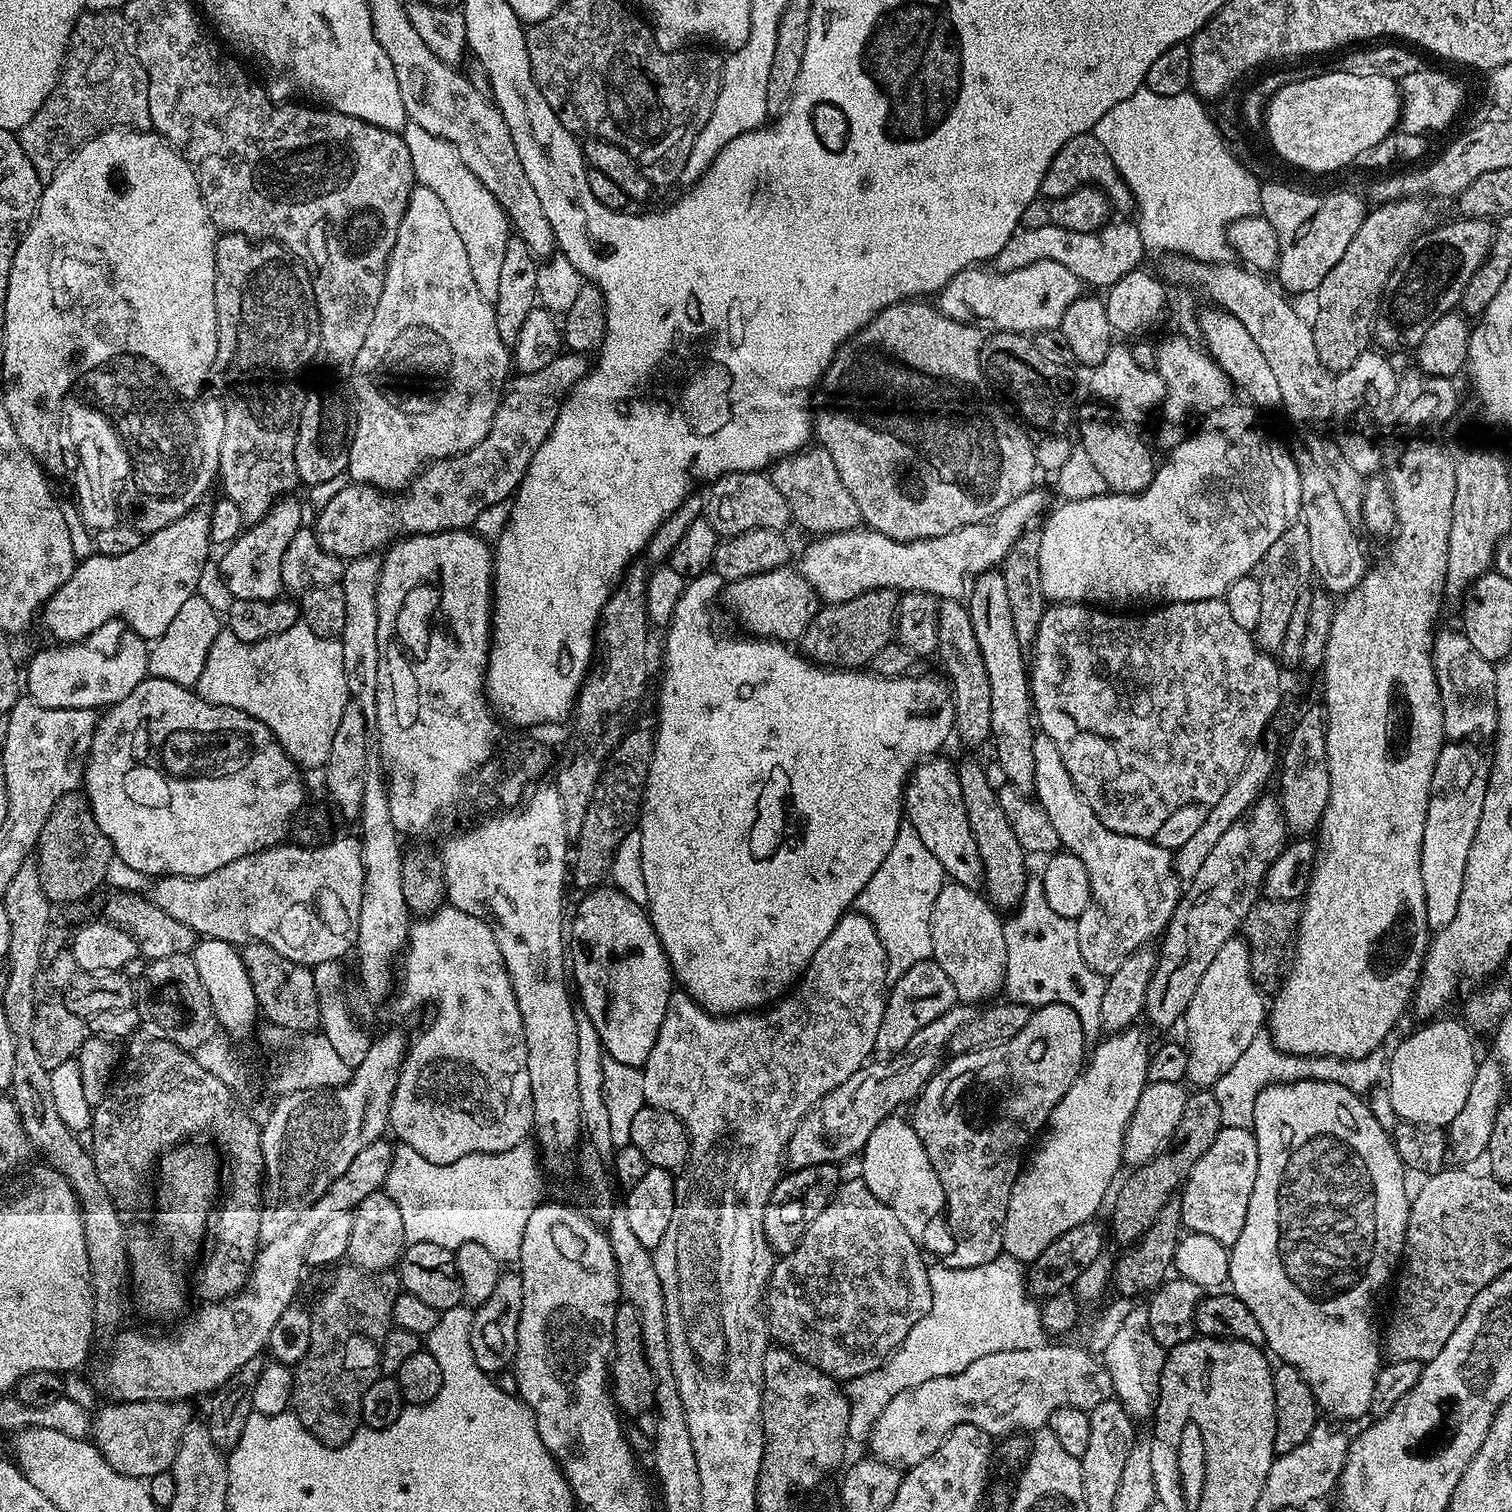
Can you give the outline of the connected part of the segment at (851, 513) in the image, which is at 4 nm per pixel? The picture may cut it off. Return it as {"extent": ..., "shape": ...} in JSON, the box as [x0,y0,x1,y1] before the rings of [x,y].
{"extent":[770,446,862,537],"shape":[[[805,446],[793,456],[784,456],[771,465],[770,475],[774,486],[778,486],[782,498],[792,511],[793,521],[801,524],[808,532],[814,533],[817,537],[828,535],[829,532],[850,532],[861,527],[862,521],[858,502],[842,478],[838,478],[838,466],[834,466],[834,458],[822,446]]]}

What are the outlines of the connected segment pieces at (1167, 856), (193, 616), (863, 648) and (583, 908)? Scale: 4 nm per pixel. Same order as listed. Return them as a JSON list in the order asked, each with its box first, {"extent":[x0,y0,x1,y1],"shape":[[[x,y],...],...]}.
[{"extent":[1033,731,1182,978],"shape":[[[1037,731],[1033,735],[1033,748],[1034,799],[1046,810],[1046,818],[1050,818],[1054,830],[1058,830],[1061,845],[1082,858],[1082,866],[1090,874],[1090,902],[1076,920],[1079,949],[1090,969],[1107,978],[1130,954],[1151,945],[1151,940],[1155,941],[1167,928],[1182,891],[1174,856],[1152,840],[1119,836],[1109,828],[1084,832],[1084,820],[1095,821],[1096,815],[1073,786],[1058,746],[1054,746],[1045,732]]]},{"extent":[148,594,222,688],"shape":[[[203,594],[186,598],[174,617],[174,622],[157,640],[151,641],[148,649],[148,676],[166,678],[166,682],[178,682],[183,688],[192,688],[202,674],[206,654],[214,644],[214,638],[222,630],[222,620],[216,617],[212,604]]]},{"extent":[798,588,898,670],"shape":[[[890,588],[870,590],[841,604],[821,607],[810,626],[806,626],[806,630],[801,634],[798,641],[799,651],[812,663],[827,666],[832,670],[871,665],[874,654],[878,654],[882,646],[893,643],[897,615],[898,596]]]},{"extent":[570,886,674,1069],"shape":[[[615,886],[585,891],[570,920],[570,976],[580,987],[578,1003],[590,1014],[590,1022],[594,1022],[598,1038],[602,1038],[606,1056],[614,1062],[643,1069],[650,1050],[654,1050],[654,1038],[658,1038],[662,1018],[666,1018],[666,1002],[674,990],[674,973],[645,905],[630,902]]]}]

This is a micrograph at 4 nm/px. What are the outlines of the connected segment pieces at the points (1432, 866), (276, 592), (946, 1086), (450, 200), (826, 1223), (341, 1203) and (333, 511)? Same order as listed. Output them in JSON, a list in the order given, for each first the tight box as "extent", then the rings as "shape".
[{"extent":[1420,742,1490,930],"shape":[[[1472,742],[1445,743],[1434,770],[1420,855],[1422,882],[1426,886],[1426,918],[1432,930],[1446,927],[1450,918],[1458,914],[1466,858],[1470,858],[1470,846],[1474,834],[1478,834],[1478,818],[1482,818],[1482,802],[1486,802],[1490,764],[1476,746]]]},{"extent":[220,494,301,600],"shape":[[[289,494],[276,501],[272,509],[223,549],[220,572],[228,587],[229,597],[238,600],[274,600],[285,591],[282,582],[282,554],[294,534],[301,531],[300,504]]]},{"extent":[910,1004,1086,1267],"shape":[[[1062,1004],[1042,1005],[1033,1011],[1030,1022],[1026,1022],[1026,1026],[1022,1026],[1022,1030],[1018,1030],[1018,1034],[1014,1034],[1014,1038],[989,1048],[979,1048],[961,1056],[952,1056],[943,1067],[933,1074],[928,1080],[927,1086],[916,1097],[914,1107],[911,1109],[913,1112],[912,1116],[910,1115],[910,1123],[912,1129],[918,1134],[918,1138],[922,1138],[922,1146],[926,1146],[926,1158],[930,1158],[930,1166],[934,1166],[934,1174],[938,1174],[938,1182],[942,1182],[948,1229],[954,1238],[954,1250],[946,1258],[948,1267],[986,1266],[986,1262],[994,1262],[994,1258],[998,1258],[1004,1252],[1006,1210],[1010,1206],[1010,1190],[1014,1186],[1017,1176],[1020,1175],[1022,1157],[1025,1155],[1024,1147],[1028,1143],[1031,1145],[1041,1135],[1054,1106],[1058,1106],[1058,1102],[1066,1094],[1066,1090],[1070,1090],[1070,1086],[1080,1075],[1085,1063],[1086,1049],[1083,1044],[1082,1024],[1074,1010],[1070,1006]]]},{"extent":[402,122,510,302],"shape":[[[411,122],[404,125],[402,135],[406,150],[410,150],[416,184],[434,190],[434,194],[442,198],[442,206],[446,206],[446,214],[450,214],[450,222],[454,230],[458,230],[462,246],[466,246],[466,258],[470,262],[470,274],[474,274],[474,282],[478,285],[478,294],[495,302],[498,298],[502,258],[506,254],[506,242],[510,235],[507,214],[494,194],[490,194],[490,190],[486,190],[486,186],[474,178],[466,162],[458,158],[458,150],[454,150],[446,138],[438,138],[438,134],[430,134],[430,130]]]},{"extent":[763,1179,932,1382],"shape":[[[845,1179],[841,1183],[822,1214],[810,1222],[798,1246],[794,1246],[790,1254],[777,1259],[768,1279],[763,1303],[769,1337],[839,1382],[847,1382],[881,1368],[904,1341],[906,1334],[910,1334],[910,1330],[926,1318],[932,1301],[929,1265],[924,1264],[926,1256],[920,1245],[906,1234],[906,1226],[898,1222],[894,1210],[878,1202],[863,1179],[855,1179]]]},{"extent":[91,1138,393,1402],"shape":[[[381,1138],[370,1142],[370,1146],[366,1146],[366,1150],[359,1152],[354,1162],[350,1162],[349,1168],[339,1178],[334,1178],[334,1182],[330,1182],[330,1190],[326,1190],[326,1194],[322,1194],[322,1198],[318,1198],[318,1202],[314,1202],[314,1206],[298,1222],[294,1222],[294,1226],[290,1226],[286,1234],[278,1234],[278,1238],[267,1241],[257,1251],[252,1275],[248,1277],[247,1286],[237,1296],[231,1296],[229,1300],[201,1303],[199,1305],[201,1308],[193,1316],[185,1315],[183,1317],[185,1320],[165,1336],[151,1336],[148,1332],[128,1332],[129,1330],[117,1332],[107,1341],[108,1349],[96,1361],[95,1359],[91,1361],[93,1386],[102,1395],[108,1396],[104,1398],[112,1402],[129,1400],[192,1402],[195,1396],[200,1396],[203,1392],[215,1393],[216,1389],[222,1387],[239,1368],[246,1366],[250,1358],[261,1355],[268,1347],[268,1339],[278,1323],[278,1318],[297,1299],[296,1291],[300,1288],[300,1279],[303,1278],[304,1268],[306,1269],[308,1264],[306,1250],[310,1250],[310,1242],[314,1234],[318,1234],[318,1229],[326,1223],[326,1218],[330,1218],[330,1214],[338,1210],[351,1212],[360,1205],[362,1198],[367,1198],[370,1194],[384,1188],[393,1149],[393,1145],[387,1144],[386,1141],[387,1139]]]},{"extent":[314,351,589,562],"shape":[[[565,351],[556,356],[550,366],[517,375],[500,401],[486,438],[462,454],[433,460],[412,479],[406,490],[389,494],[372,484],[355,482],[338,490],[338,494],[334,494],[330,502],[319,505],[317,511],[320,513],[316,516],[314,531],[322,550],[347,562],[379,553],[397,538],[471,529],[486,506],[505,503],[515,493],[530,466],[530,458],[534,458],[534,450],[538,450],[550,430],[554,430],[564,399],[588,373],[589,367],[587,355]]]}]

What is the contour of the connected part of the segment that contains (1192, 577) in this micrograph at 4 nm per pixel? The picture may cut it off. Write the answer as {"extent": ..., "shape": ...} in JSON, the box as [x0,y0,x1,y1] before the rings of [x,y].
{"extent":[1038,406,1302,606],"shape":[[[1229,406],[1207,417],[1205,428],[1193,431],[1174,449],[1167,453],[1165,460],[1159,461],[1154,478],[1146,490],[1129,496],[1105,494],[1098,498],[1070,500],[1061,503],[1052,513],[1047,513],[1048,521],[1039,529],[1042,550],[1038,553],[1038,570],[1042,574],[1042,590],[1044,599],[1057,604],[1087,604],[1089,606],[1112,606],[1108,604],[1148,604],[1163,602],[1194,602],[1195,600],[1219,600],[1225,592],[1238,582],[1238,578],[1251,576],[1255,567],[1264,560],[1266,550],[1274,546],[1289,526],[1300,519],[1300,499],[1302,498],[1302,482],[1300,481],[1300,464],[1280,444],[1272,444],[1268,432],[1262,425],[1256,424],[1257,413],[1251,407],[1236,408]]]}

